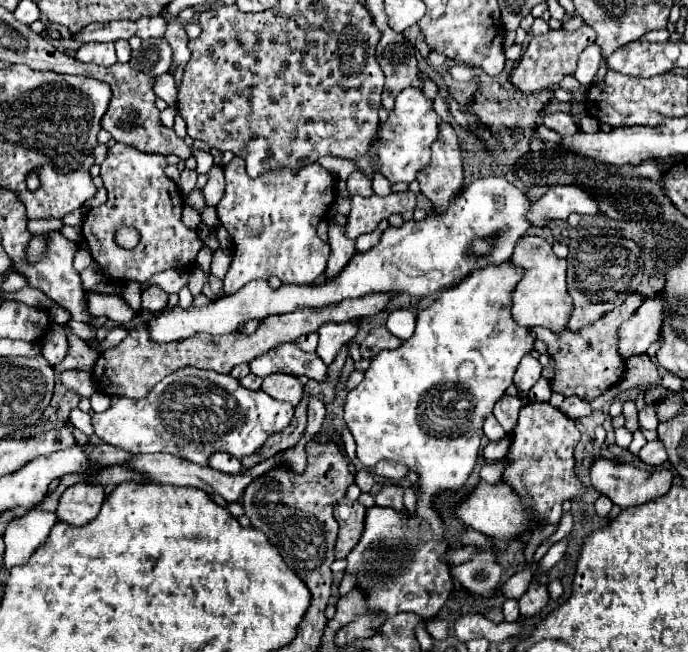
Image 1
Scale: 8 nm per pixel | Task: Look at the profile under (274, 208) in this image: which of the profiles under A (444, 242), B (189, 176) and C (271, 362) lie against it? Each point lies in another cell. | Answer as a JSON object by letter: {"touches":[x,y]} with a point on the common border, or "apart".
{"A":{"touches":[244,285]},"B":"apart","C":"apart"}

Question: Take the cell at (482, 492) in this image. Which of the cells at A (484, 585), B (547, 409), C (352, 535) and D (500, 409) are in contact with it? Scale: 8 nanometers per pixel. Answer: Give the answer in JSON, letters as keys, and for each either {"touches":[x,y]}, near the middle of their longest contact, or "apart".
{"A":{"touches":[478,531]},"B":{"touches":[520,502]},"C":"apart","D":"apart"}

